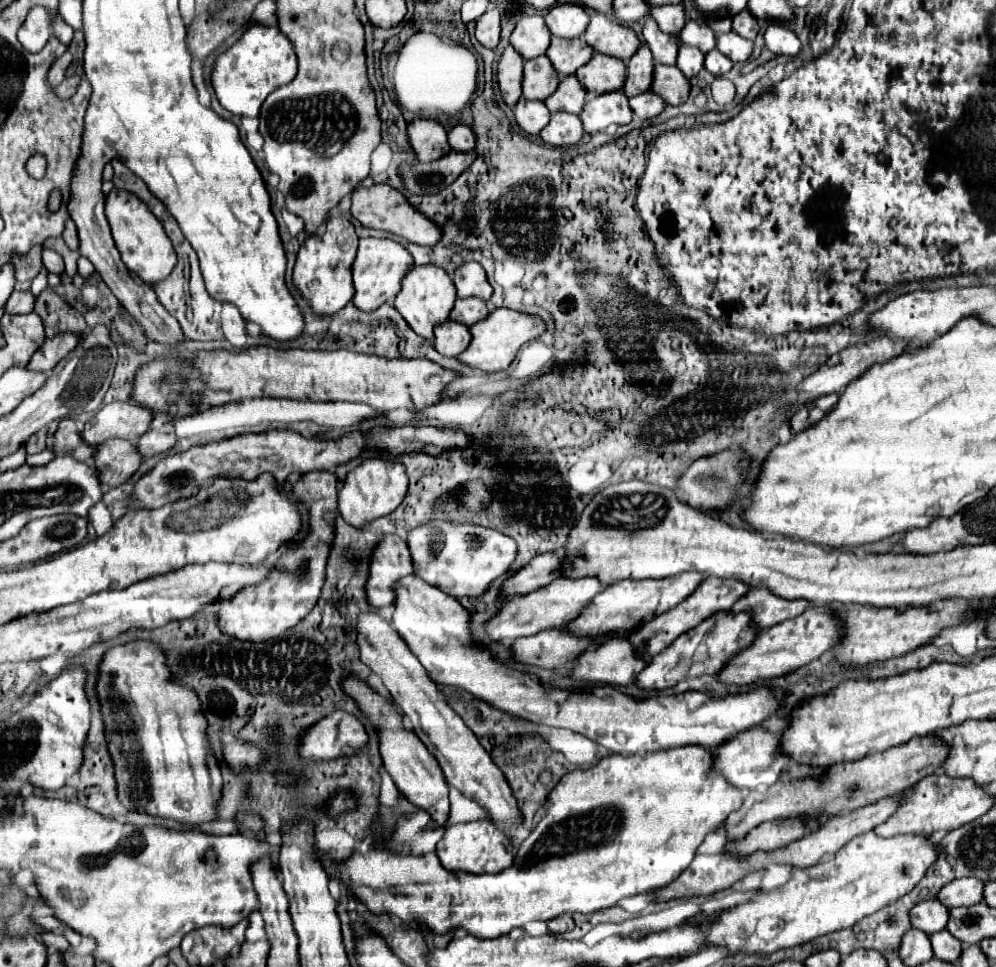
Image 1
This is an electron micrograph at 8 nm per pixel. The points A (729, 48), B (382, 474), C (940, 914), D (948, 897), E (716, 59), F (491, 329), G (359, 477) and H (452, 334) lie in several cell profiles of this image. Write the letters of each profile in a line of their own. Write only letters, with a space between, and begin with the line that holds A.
A
B G
C
D
E
F
H

